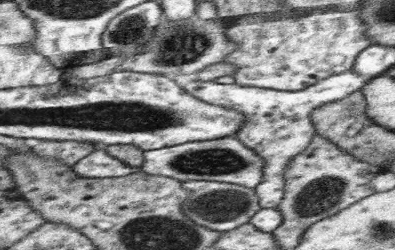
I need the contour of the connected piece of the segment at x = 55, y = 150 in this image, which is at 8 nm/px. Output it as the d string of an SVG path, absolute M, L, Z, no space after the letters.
M36 138L28 139L27 144L35 153L42 154L44 159L59 159L59 161L70 166L75 166L94 150L103 147L92 142L41 140Z

